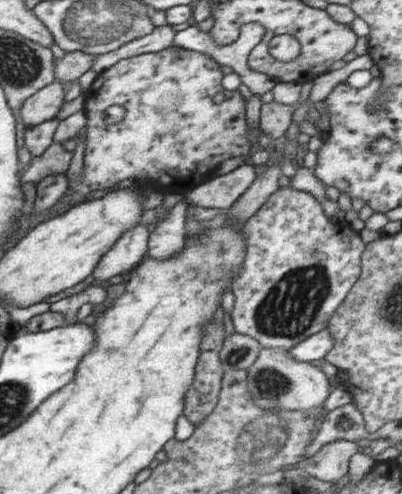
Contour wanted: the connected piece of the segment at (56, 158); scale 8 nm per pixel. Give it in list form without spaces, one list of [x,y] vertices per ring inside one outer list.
[[[54,141],[41,157],[33,157],[31,167],[21,177],[23,183],[38,184],[52,174],[66,174],[69,170],[73,152],[67,151],[62,143]]]

